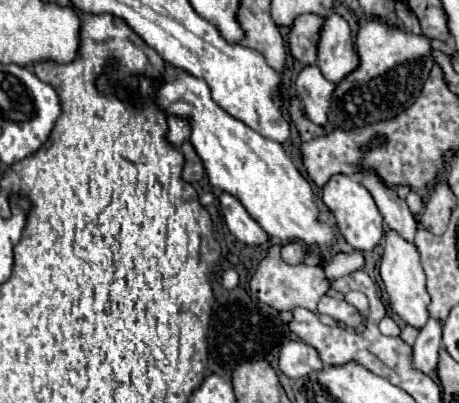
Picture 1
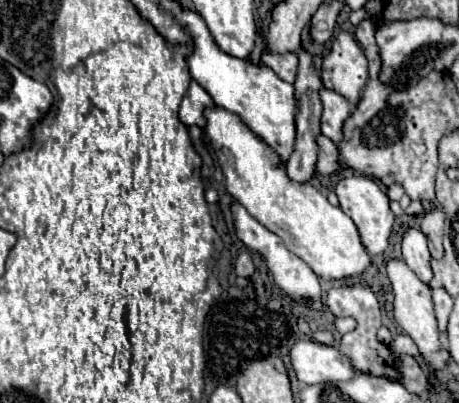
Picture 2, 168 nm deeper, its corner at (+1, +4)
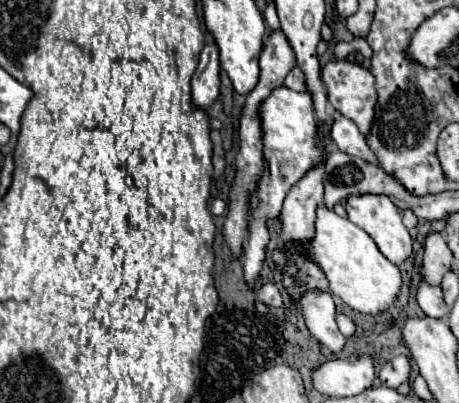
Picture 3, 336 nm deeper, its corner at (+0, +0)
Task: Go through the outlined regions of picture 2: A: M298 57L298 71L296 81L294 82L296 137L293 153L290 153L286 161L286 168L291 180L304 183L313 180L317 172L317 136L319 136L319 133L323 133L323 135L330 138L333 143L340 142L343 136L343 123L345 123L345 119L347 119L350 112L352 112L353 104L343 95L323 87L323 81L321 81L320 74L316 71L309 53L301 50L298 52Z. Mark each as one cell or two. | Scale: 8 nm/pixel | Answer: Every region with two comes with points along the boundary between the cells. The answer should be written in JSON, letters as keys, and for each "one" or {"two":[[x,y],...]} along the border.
{"A":{"two":[[322,86],[318,90],[321,105],[319,116],[319,129],[321,132]]}}

